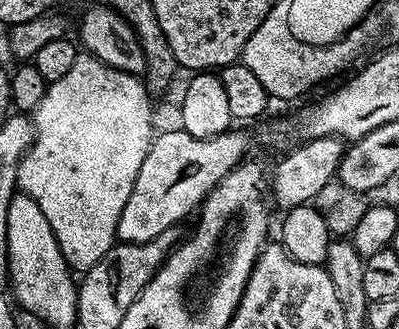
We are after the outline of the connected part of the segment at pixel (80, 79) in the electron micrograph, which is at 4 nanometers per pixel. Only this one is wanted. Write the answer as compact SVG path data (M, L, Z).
M81 55L63 79L48 82L43 103L31 114L31 144L17 165L17 183L20 192L39 203L51 231L55 231L63 259L78 274L95 267L117 241L119 215L127 207L131 187L135 187L139 167L143 167L155 136L149 100L151 94L140 76L105 65L94 56Z

